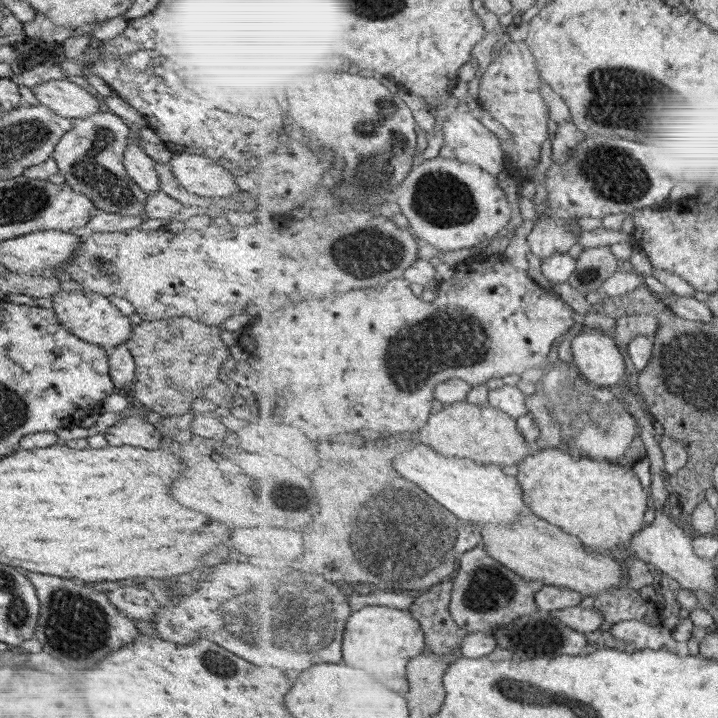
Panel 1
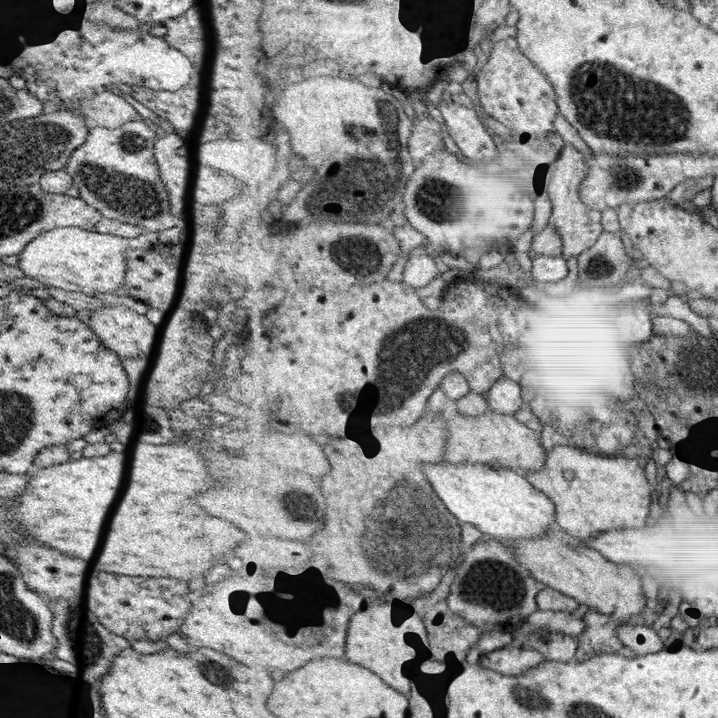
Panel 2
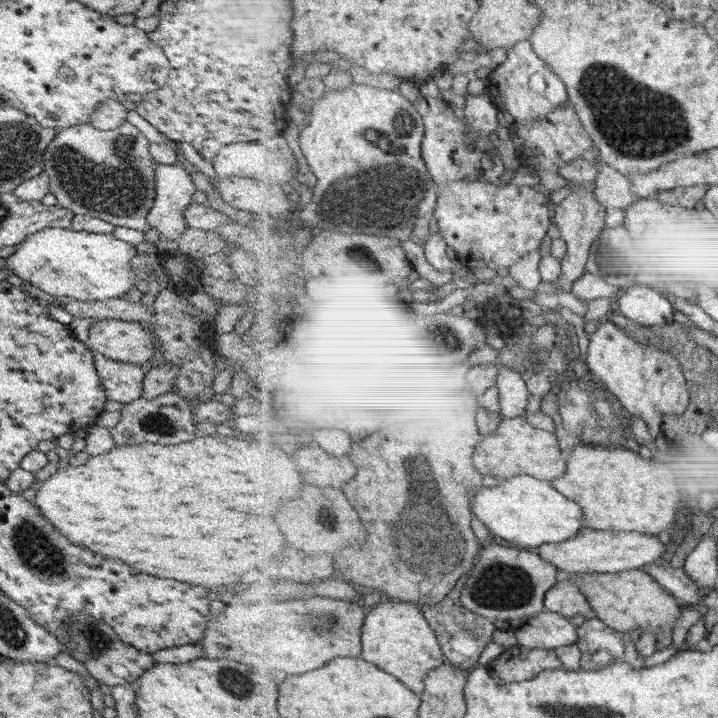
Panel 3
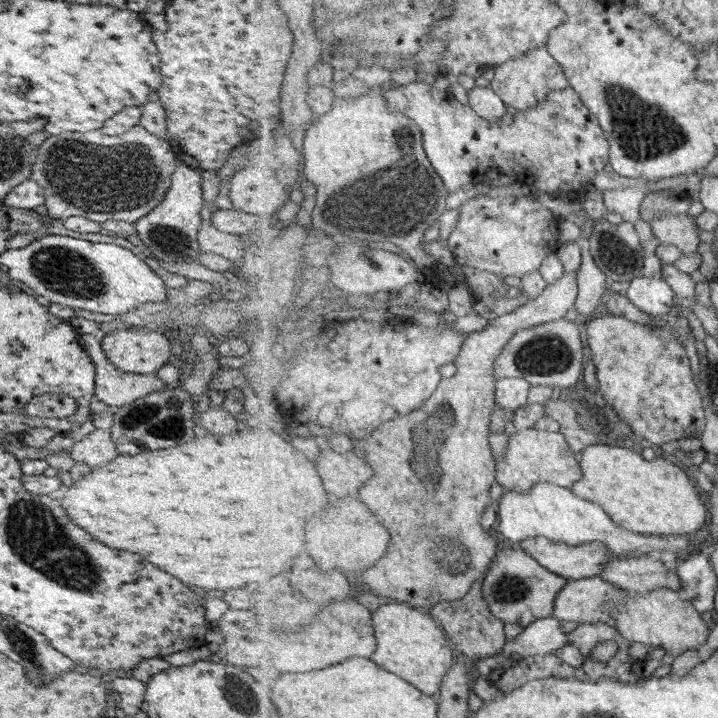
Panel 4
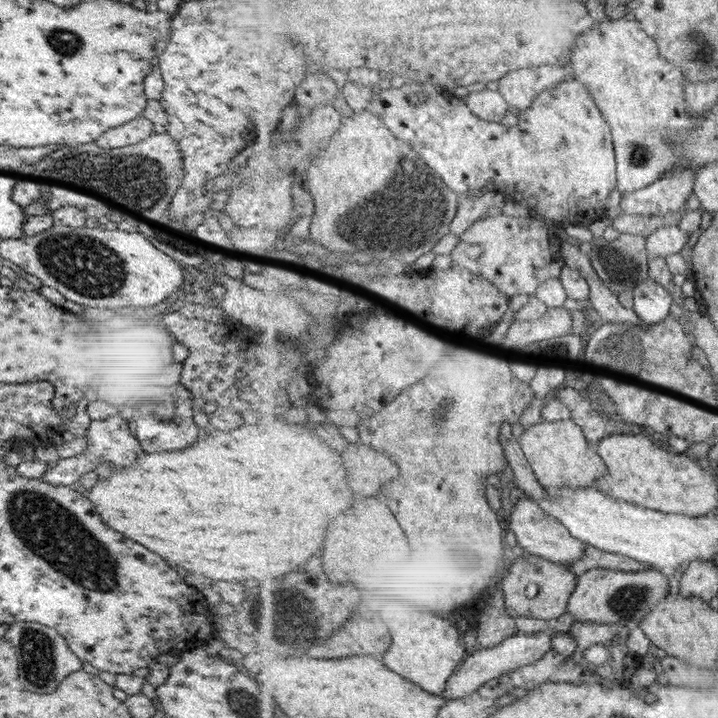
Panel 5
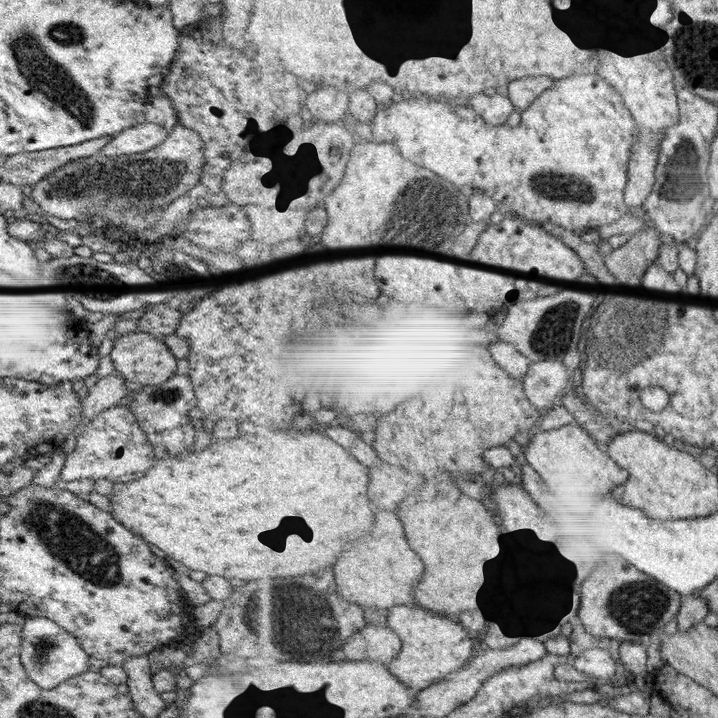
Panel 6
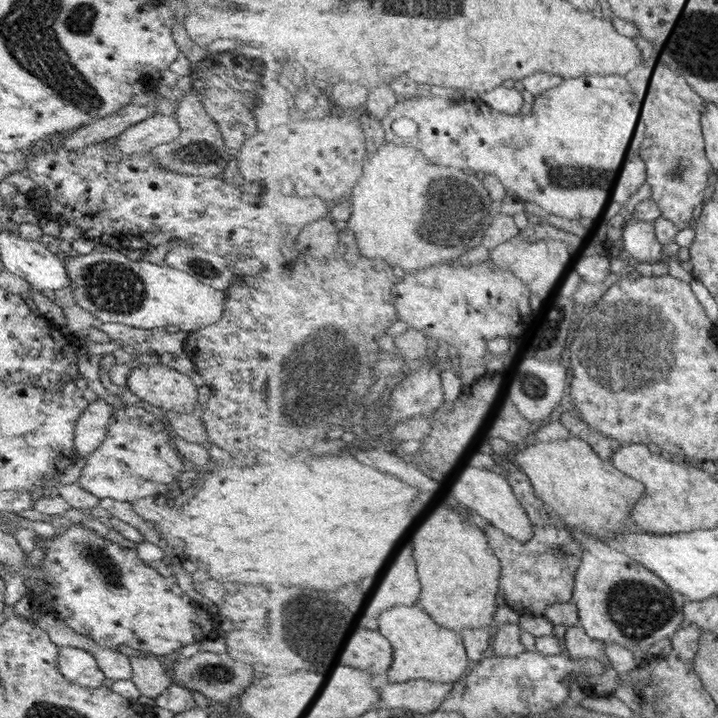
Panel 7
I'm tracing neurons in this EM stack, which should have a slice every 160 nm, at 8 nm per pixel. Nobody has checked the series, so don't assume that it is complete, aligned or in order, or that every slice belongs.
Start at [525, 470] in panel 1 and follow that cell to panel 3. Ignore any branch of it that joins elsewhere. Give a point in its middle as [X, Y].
[619, 490]

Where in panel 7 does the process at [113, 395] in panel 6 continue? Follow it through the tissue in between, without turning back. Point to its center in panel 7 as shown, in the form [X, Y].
[91, 428]

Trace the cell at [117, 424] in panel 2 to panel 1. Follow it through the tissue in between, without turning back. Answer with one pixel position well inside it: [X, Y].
[133, 430]

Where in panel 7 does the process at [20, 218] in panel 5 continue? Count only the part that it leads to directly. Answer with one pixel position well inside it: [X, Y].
[31, 261]

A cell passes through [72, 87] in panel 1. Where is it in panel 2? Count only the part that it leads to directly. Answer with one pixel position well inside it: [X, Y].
[106, 110]

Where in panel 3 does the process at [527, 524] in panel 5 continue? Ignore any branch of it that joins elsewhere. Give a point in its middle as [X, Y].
[595, 551]

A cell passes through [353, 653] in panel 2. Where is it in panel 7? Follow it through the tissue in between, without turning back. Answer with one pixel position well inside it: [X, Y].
[424, 650]

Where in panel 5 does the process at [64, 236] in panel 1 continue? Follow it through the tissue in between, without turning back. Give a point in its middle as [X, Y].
[96, 268]

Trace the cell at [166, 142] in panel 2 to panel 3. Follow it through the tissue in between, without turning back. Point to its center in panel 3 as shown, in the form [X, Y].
[174, 189]

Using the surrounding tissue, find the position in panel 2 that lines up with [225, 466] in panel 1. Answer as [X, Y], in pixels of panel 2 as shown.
[212, 464]

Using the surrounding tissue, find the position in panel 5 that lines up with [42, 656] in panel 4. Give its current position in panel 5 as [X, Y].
[43, 653]

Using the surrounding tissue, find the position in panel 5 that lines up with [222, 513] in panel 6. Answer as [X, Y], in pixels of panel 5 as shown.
[225, 513]

